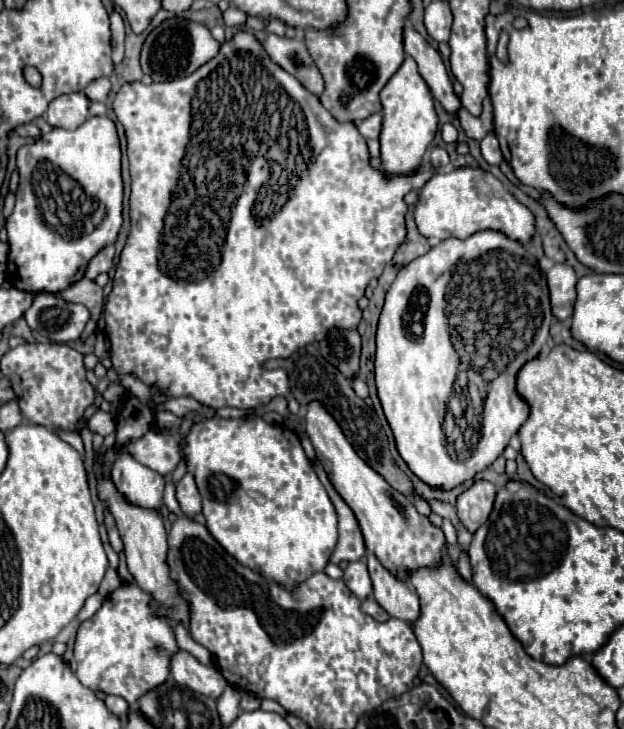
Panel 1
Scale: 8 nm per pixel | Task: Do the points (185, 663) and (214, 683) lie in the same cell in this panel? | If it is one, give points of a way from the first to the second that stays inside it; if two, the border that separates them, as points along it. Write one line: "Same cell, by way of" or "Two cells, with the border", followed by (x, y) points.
Same cell, by way of (203, 677), (211, 683)

